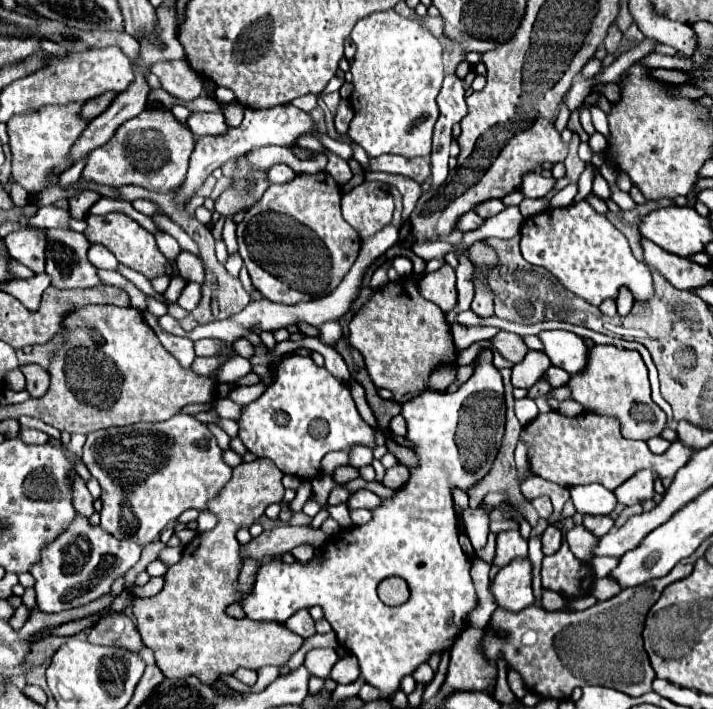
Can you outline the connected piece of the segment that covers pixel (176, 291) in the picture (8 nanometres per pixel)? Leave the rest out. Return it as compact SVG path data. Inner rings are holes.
M173 275L173 277L171 277L171 283L169 283L167 291L163 293L169 305L171 305L171 303L175 303L175 301L179 299L179 295L181 295L181 291L183 291L183 287L185 287L187 283L189 283L189 281L187 281L187 279L183 279L183 277L179 277L179 275Z

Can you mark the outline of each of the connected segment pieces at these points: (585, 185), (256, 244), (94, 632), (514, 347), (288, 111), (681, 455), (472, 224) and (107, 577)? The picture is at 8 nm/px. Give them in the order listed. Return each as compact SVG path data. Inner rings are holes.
M593 165L586 166L586 169L580 175L578 181L578 193L577 197L575 197L575 201L581 201L585 199L587 195L592 191L592 183L596 168L588 168L588 167L595 167L595 166Z
M321 171L313 175L297 175L293 181L283 185L271 185L263 193L259 203L245 213L245 217L237 225L239 255L251 275L253 287L261 291L265 299L295 305L301 301L325 297L343 281L343 277L347 275L347 271L359 255L361 237L343 219L339 201L341 187L327 171Z
M123 613L103 615L93 627L87 629L87 639L93 645L115 645L133 653L141 653L143 641L133 627L133 621Z
M501 331L501 333L497 333L495 337L493 337L493 345L499 349L499 353L507 359L507 361L511 361L513 365L515 363L519 363L519 361L523 361L523 357L527 355L527 351L529 351L529 347L525 345L525 341L519 337L519 335L515 335L515 333L505 333L505 331Z
M277 105L271 109L245 109L245 119L239 127L229 127L223 135L207 135L199 137L195 151L189 161L189 171L183 187L177 193L177 201L185 201L193 191L213 173L213 169L221 167L229 159L237 159L253 149L265 147L265 145L277 145L277 147L293 147L297 145L297 139L301 135L317 135L315 121L309 113L297 109L295 105Z
M549 411L537 415L535 421L523 427L521 439L529 445L527 457L533 475L539 475L547 481L555 481L561 487L599 483L613 491L639 469L653 469L661 477L673 479L675 473L693 455L693 449L685 447L681 441L671 443L671 447L663 455L655 455L649 451L645 441L625 439L621 435L621 425L615 417L593 413L565 417L559 411Z
M469 211L469 215L463 215L461 217L461 223L457 225L461 231L473 231L473 229L477 229L477 227L481 227L483 225L483 217L479 217L475 211Z
M77 519L69 525L65 535L57 537L41 555L41 563L33 567L31 575L37 579L37 607L43 613L61 613L65 609L81 607L105 595L115 577L125 575L141 555L141 547L127 539L117 539L101 527L93 527L89 519Z

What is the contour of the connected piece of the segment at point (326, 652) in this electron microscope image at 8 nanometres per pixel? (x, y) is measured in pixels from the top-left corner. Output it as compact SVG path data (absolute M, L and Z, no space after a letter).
M311 649L307 655L305 655L305 667L307 671L313 675L313 677L319 677L319 679L327 679L333 665L337 663L337 653L335 649Z

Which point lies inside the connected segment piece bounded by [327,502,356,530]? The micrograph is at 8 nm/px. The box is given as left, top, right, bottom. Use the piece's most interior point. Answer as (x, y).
(341, 513)

